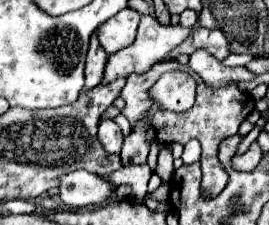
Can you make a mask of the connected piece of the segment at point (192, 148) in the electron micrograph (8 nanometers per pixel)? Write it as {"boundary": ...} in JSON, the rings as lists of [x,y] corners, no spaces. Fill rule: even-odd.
{"boundary":[[[188,141],[188,143],[184,145],[184,155],[182,155],[182,159],[184,159],[186,165],[200,161],[200,143],[198,143],[198,141]]]}

